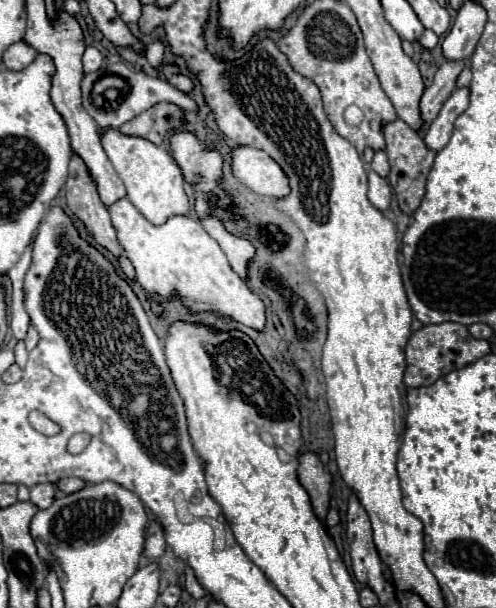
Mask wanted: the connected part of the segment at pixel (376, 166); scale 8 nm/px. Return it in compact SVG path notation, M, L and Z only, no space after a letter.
M378 150L378 152L374 154L370 166L372 166L372 170L374 170L376 174L380 174L382 178L386 178L386 176L388 176L388 170L390 170L390 166L388 166L388 158L386 158L386 152L384 152L384 150Z

